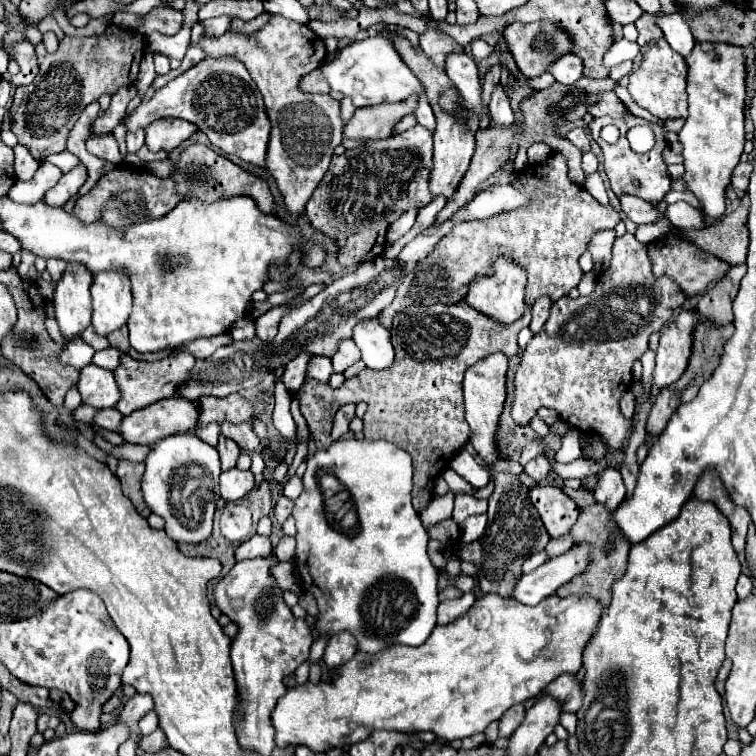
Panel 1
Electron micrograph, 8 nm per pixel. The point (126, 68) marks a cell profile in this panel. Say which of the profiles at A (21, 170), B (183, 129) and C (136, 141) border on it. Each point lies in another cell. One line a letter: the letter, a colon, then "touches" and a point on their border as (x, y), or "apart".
A: touches (29, 151)
B: apart
C: apart

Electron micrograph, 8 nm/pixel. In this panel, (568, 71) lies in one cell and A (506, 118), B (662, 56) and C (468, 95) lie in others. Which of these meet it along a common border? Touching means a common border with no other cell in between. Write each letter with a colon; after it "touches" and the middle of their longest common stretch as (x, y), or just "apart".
A: apart
B: apart
C: apart

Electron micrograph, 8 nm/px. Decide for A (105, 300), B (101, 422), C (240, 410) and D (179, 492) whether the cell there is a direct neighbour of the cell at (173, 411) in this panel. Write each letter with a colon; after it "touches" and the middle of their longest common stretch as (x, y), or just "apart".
A: apart
B: touches (119, 423)
C: touches (198, 413)
D: touches (171, 435)

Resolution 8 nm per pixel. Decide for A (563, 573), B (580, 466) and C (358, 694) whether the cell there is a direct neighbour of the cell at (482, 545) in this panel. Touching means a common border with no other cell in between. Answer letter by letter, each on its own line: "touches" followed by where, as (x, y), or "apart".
A: touches (515, 585)
B: apart
C: touches (498, 595)

